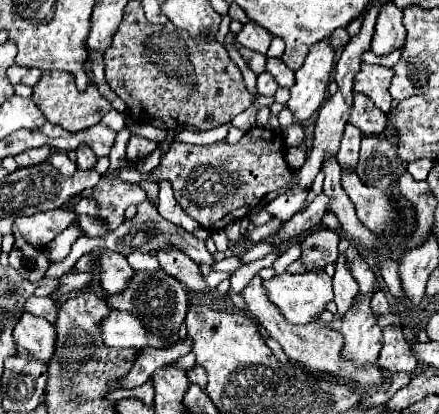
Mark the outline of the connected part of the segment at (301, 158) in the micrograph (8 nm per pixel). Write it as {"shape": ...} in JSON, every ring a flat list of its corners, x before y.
{"shape":[[301,144,301,146,295,146,295,148,287,148,287,164,293,168,293,170,299,170,307,158,307,144]]}

